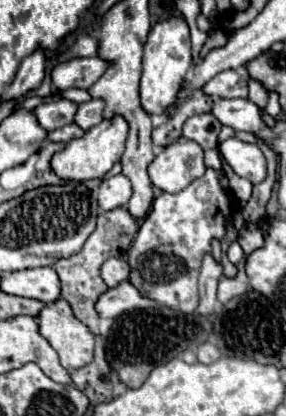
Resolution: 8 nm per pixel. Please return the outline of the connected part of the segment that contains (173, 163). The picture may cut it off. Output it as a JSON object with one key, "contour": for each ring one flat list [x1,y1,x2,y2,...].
{"contour":[[180,139,168,145,148,167,152,185,168,193,182,191,194,179,202,177,204,171,204,149,190,139]]}

